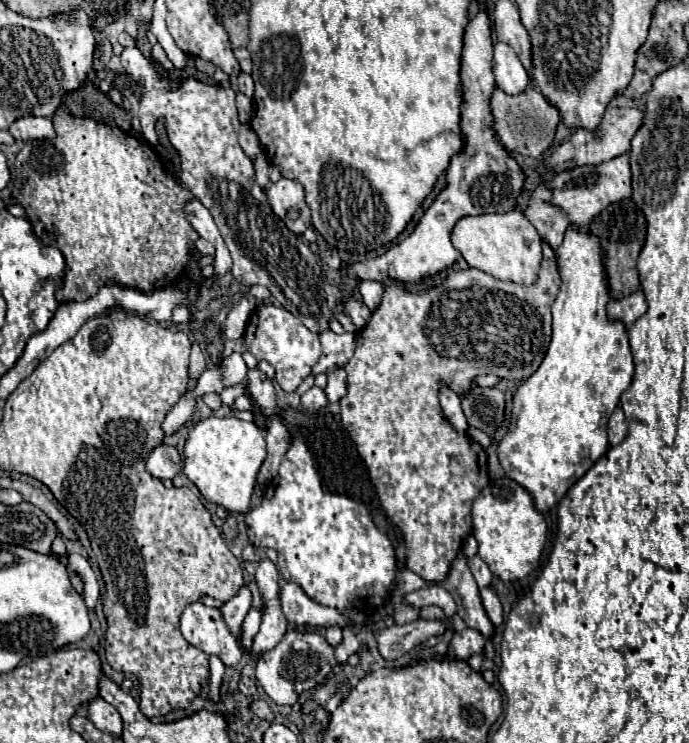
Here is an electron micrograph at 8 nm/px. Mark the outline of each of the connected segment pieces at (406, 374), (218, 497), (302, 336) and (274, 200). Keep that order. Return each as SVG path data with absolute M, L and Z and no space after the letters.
M547 246L547 256L541 262L539 268L539 276L531 286L519 286L515 282L503 282L497 280L477 268L467 268L467 270L447 270L447 276L443 278L443 282L439 286L433 288L425 288L419 292L407 292L407 288L399 282L387 282L385 284L385 292L381 298L381 304L377 306L377 310L373 310L371 320L367 322L365 328L361 328L357 332L357 348L353 358L345 364L347 370L347 394L341 398L339 406L341 406L341 424L343 428L349 432L349 436L353 438L357 452L361 454L361 458L365 460L365 466L369 470L369 476L375 484L381 508L385 510L385 514L389 516L389 520L399 526L399 530L403 532L403 538L399 542L395 542L395 556L399 560L405 562L405 568L413 570L417 576L421 576L427 582L443 582L451 570L451 562L453 558L457 558L457 554L461 552L463 544L467 542L467 538L471 536L471 504L477 498L477 494L489 484L487 478L487 454L485 450L473 440L469 438L465 432L457 432L455 426L447 420L447 416L441 410L439 404L439 390L443 386L455 390L461 398L465 394L469 394L469 390L473 390L475 378L477 376L485 376L485 374L495 374L499 378L505 380L527 380L543 362L549 342L551 342L551 306L559 294L559 272L557 272L557 264L555 264L555 252L551 246Z
M209 416L197 422L185 442L185 474L199 488L207 502L219 504L229 512L247 512L249 498L255 486L255 476L267 456L263 430L253 422L243 422L235 416Z
M263 304L257 306L253 312L247 332L243 336L245 348L259 360L267 360L275 368L275 380L285 392L295 392L297 386L303 382L303 378L311 372L313 364L321 356L321 344L319 336L309 332L291 312L287 312L281 306Z
M281 178L265 190L273 212L295 234L303 234L311 226L311 210L305 202L305 188L291 178Z

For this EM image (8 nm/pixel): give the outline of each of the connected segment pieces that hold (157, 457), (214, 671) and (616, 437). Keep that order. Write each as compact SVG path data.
M159 444L151 454L149 454L149 460L147 460L147 472L153 476L153 478L159 478L159 480L167 480L167 478L175 478L175 474L179 472L181 468L181 456L179 452L173 448L173 446L167 446L167 444Z
M211 656L211 692L209 692L211 700L219 698L219 686L221 686L223 672L225 672L223 660L219 656Z
M617 408L617 410L611 414L611 418L609 418L609 428L607 428L609 444L611 444L611 446L617 446L617 444L627 436L627 426L629 426L629 422L627 422L623 410Z

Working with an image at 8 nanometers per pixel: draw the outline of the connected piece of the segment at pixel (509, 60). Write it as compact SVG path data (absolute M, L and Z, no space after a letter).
M495 42L493 46L493 72L497 80L497 88L501 88L507 94L519 94L529 84L529 74L521 66L521 60L513 52L511 46L505 46L505 42Z

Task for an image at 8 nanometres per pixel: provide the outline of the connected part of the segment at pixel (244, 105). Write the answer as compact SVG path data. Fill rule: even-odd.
M237 92L237 108L239 108L239 120L243 122L243 124L247 124L249 120L251 120L251 116L253 116L253 100L251 98L247 98L245 94L241 94L241 92Z

